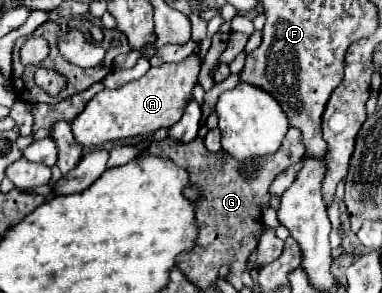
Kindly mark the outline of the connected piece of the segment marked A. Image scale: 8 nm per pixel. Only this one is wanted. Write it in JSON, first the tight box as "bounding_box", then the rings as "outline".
{"bounding_box":[71,55,199,147],"outline":[[[191,55],[179,63],[151,67],[141,79],[129,81],[123,87],[103,89],[87,103],[79,117],[71,121],[75,141],[81,147],[97,147],[105,141],[149,135],[161,127],[175,125],[185,111],[185,103],[191,97],[191,89],[199,77],[199,69],[199,55]]]}

